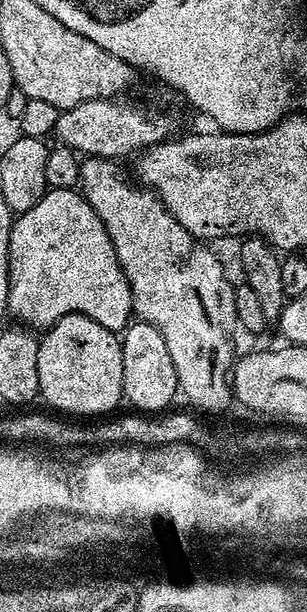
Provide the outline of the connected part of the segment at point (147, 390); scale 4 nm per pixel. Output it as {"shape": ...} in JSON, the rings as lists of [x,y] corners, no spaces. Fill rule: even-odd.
{"shape":[[[139,320],[133,321],[123,331],[122,341],[122,380],[124,381],[124,398],[131,409],[136,412],[164,412],[175,398],[178,398],[178,376],[174,372],[174,360],[170,360],[170,351],[166,348],[166,340],[158,328]]]}

